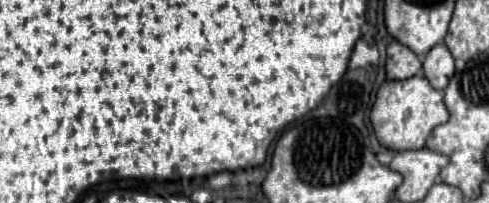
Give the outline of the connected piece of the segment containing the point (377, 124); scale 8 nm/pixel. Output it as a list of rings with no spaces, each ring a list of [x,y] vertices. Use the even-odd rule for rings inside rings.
[[[424,76],[384,82],[378,88],[376,102],[370,112],[370,122],[374,126],[378,142],[390,150],[424,148],[430,132],[436,126],[444,124],[446,120],[448,120],[448,110],[444,104],[444,92],[432,88]]]

